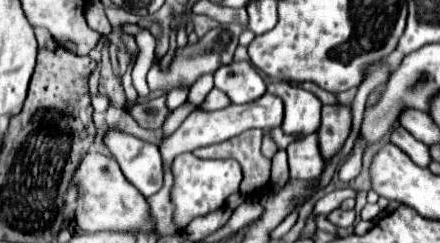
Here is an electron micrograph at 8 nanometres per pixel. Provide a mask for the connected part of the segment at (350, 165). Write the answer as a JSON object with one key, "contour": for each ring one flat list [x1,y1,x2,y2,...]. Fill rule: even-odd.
{"contour":[[359,135,355,141,351,157,348,157,339,169,340,179,353,179,359,175,362,168,362,157,366,142,364,138]]}

